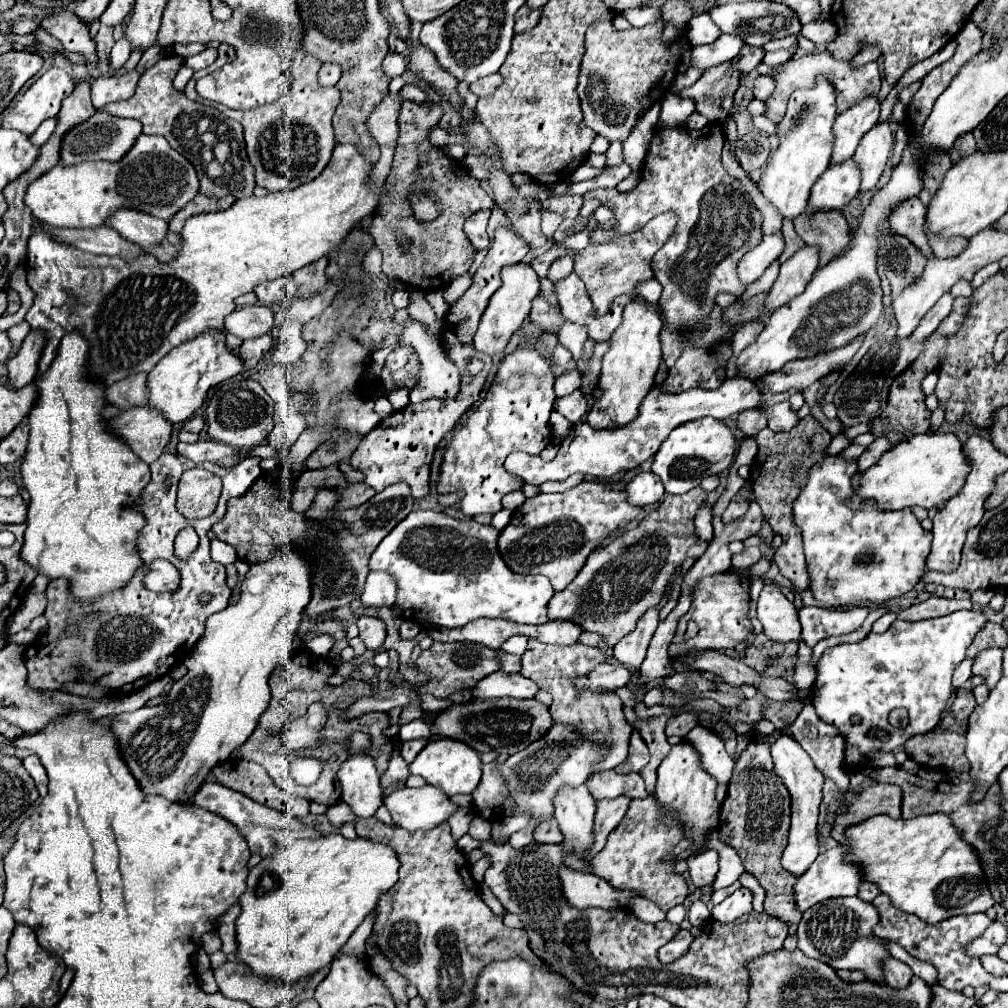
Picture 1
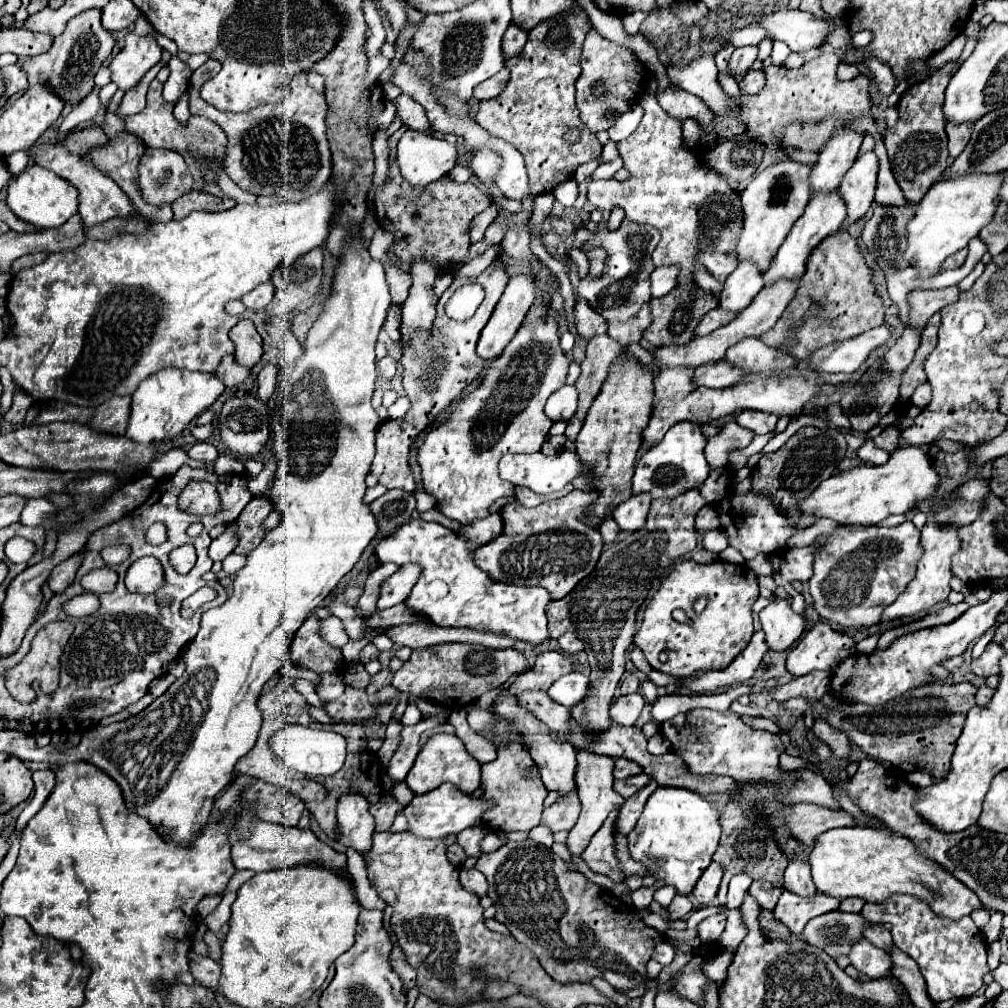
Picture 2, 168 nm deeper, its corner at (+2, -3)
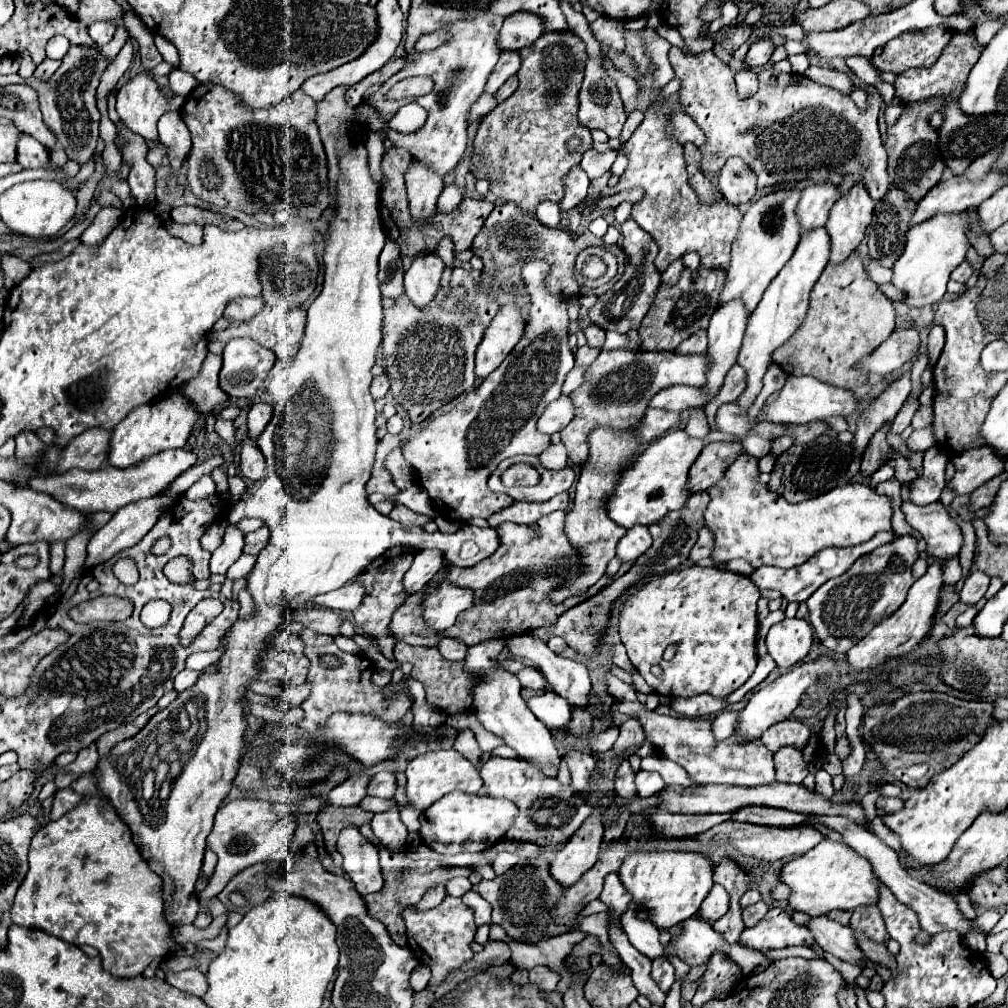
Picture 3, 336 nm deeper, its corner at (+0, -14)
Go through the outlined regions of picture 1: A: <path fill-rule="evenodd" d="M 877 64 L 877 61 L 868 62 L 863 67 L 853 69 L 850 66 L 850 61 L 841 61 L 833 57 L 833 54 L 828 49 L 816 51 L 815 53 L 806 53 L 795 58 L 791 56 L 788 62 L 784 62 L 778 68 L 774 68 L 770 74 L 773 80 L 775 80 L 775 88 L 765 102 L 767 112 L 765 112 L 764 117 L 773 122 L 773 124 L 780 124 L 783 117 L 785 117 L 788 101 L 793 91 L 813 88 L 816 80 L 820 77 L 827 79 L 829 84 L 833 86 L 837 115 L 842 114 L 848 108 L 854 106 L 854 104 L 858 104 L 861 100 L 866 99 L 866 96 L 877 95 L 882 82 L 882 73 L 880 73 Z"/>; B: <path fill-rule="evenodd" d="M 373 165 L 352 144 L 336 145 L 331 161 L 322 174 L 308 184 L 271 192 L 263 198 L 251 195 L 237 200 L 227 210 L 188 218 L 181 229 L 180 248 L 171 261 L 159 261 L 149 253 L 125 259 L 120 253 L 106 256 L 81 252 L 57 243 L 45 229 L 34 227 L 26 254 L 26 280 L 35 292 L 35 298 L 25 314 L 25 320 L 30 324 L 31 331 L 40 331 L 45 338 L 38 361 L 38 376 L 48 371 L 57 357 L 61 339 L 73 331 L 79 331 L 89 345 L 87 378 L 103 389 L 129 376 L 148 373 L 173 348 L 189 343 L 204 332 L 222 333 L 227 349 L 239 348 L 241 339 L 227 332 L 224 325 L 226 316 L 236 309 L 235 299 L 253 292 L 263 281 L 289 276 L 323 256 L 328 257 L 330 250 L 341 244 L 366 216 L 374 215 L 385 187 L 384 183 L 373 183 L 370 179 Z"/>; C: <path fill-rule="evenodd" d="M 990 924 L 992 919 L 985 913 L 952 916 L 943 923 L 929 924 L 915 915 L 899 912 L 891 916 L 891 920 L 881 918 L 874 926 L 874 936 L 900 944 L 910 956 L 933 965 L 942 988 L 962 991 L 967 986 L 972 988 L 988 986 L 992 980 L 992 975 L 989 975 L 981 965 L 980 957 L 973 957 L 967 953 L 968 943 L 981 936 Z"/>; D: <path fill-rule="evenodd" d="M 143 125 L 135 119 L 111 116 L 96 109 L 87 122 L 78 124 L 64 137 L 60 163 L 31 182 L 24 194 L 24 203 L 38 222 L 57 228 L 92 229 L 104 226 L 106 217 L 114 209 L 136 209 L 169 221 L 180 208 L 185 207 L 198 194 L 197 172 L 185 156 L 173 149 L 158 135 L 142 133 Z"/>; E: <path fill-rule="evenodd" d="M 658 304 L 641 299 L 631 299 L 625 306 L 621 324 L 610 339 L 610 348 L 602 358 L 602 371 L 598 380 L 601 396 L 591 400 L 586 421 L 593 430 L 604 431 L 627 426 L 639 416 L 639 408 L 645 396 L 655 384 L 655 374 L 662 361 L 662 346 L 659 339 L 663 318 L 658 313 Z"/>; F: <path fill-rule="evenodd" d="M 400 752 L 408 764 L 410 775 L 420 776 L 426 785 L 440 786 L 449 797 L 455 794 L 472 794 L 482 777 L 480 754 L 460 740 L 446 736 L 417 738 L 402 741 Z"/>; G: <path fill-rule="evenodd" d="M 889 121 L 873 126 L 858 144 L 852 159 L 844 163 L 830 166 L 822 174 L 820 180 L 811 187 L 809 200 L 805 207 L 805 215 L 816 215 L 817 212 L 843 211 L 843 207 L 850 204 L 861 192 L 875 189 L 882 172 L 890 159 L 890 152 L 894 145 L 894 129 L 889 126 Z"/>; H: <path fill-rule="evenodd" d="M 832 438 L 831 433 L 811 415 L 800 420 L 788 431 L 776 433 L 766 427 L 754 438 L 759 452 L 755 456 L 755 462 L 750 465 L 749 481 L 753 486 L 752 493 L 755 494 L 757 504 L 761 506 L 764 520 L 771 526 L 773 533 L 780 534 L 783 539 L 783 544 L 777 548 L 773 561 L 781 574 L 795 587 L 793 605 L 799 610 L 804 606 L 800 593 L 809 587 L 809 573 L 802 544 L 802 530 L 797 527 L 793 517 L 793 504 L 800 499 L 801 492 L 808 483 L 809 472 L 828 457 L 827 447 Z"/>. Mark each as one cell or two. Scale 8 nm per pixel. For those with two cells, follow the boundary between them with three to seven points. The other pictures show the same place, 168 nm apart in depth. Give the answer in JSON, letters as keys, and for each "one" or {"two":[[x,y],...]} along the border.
{"A":"one","B":"one","C":"one","D":{"two":[[142,133],[119,161],[85,160],[72,164],[60,163]]},"E":"one","F":{"two":[[430,738],[418,752],[416,758],[408,764]]},"G":{"two":[[852,159],[860,176],[860,190]]},"H":"one"}

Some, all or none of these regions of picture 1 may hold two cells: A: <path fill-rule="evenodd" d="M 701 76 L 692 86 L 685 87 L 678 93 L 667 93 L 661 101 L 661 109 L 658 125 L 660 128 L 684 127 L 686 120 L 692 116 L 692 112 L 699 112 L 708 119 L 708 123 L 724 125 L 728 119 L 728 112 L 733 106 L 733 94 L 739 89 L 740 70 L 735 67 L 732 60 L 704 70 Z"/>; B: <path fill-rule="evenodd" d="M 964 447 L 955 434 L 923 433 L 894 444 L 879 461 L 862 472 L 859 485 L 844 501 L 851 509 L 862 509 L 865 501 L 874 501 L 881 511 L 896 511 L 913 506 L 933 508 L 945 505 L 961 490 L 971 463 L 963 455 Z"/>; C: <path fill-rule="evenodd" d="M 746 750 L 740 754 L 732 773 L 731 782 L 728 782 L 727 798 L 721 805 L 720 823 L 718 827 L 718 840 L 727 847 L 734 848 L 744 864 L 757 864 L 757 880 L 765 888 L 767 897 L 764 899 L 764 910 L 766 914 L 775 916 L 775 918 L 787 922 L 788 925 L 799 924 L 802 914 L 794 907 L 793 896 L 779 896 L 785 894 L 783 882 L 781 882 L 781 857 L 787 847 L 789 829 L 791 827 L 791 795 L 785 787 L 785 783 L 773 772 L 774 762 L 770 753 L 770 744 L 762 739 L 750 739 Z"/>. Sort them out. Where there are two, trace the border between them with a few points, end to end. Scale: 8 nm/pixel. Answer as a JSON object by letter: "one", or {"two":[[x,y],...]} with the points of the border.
{"A":{"two":[[677,94],[689,97],[694,102],[696,110]]},"B":"one","C":"one"}

